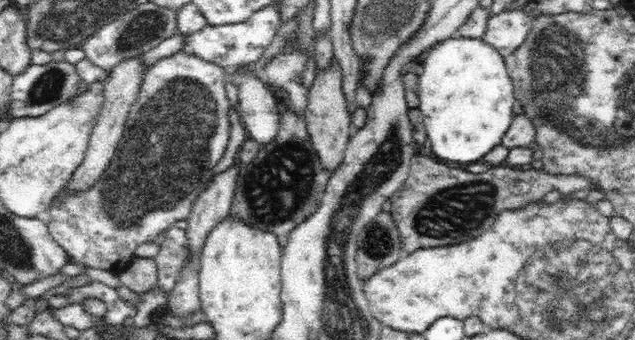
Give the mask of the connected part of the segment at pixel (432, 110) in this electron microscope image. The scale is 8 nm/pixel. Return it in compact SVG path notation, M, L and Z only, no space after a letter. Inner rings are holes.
M456 37L443 40L430 50L419 79L419 109L430 148L437 160L448 164L478 163L501 140L510 128L515 114L512 111L515 95L513 83L506 69L505 58L496 47L482 39Z

